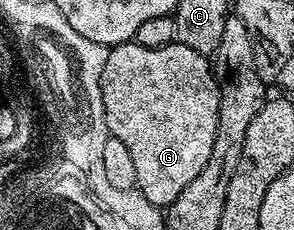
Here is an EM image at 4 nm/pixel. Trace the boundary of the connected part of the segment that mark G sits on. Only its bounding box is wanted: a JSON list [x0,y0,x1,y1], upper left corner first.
[100,43,219,207]

